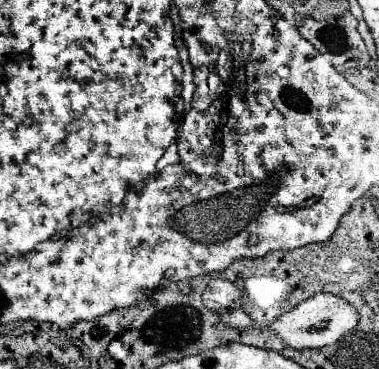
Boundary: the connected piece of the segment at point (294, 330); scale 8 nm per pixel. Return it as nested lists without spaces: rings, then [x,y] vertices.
[[[321,292],[295,306],[295,310],[279,316],[271,324],[271,328],[287,346],[301,350],[301,348],[323,348],[327,344],[335,344],[343,334],[351,332],[357,326],[357,322],[359,322],[359,314],[345,298],[337,294]]]

